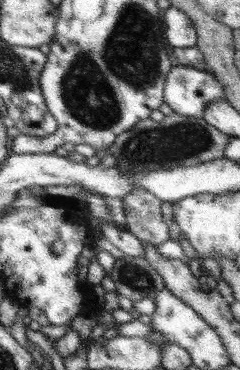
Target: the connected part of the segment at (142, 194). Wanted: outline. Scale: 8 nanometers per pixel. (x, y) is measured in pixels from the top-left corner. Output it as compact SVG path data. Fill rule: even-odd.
M133 189L120 198L127 218L125 230L128 233L153 246L170 239L168 225L163 223L161 215L161 199L145 189Z

